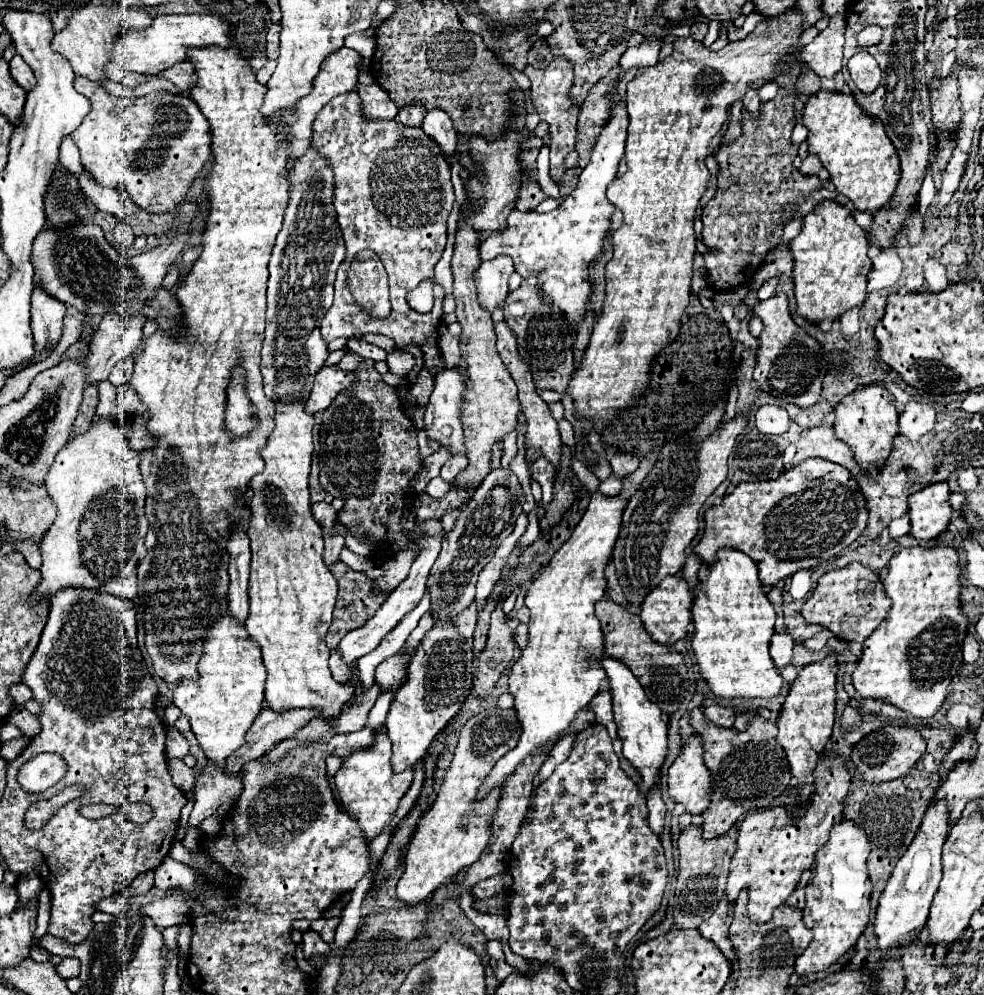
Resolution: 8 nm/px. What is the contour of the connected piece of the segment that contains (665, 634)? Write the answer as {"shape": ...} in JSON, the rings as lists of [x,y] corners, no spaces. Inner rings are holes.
{"shape":[[[669,575],[669,579],[663,579],[643,601],[641,621],[657,643],[673,645],[675,641],[687,635],[687,625],[691,621],[691,605],[693,605],[693,599],[691,599],[687,581],[679,575]]]}

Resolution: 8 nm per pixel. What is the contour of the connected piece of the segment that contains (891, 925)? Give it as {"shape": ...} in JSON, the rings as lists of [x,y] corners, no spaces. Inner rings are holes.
{"shape":[[[935,803],[927,809],[915,839],[907,847],[905,855],[897,861],[887,887],[881,893],[873,923],[881,953],[889,953],[893,947],[903,945],[909,939],[917,939],[921,929],[925,927],[931,901],[941,881],[941,847],[945,839],[947,839],[947,805]]]}

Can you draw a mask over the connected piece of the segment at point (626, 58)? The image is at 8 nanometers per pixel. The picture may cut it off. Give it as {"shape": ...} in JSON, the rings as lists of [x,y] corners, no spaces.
{"shape":[[[647,37],[643,45],[639,45],[639,47],[629,47],[629,49],[623,53],[621,61],[619,61],[619,65],[623,67],[623,73],[625,73],[627,69],[631,69],[631,67],[643,69],[643,67],[653,65],[653,63],[659,59],[659,49],[661,49],[661,41],[659,41],[657,37]]]}

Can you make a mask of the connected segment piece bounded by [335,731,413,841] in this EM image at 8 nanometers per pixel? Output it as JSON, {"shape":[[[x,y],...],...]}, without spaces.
{"shape":[[[377,731],[375,743],[365,751],[355,751],[349,759],[343,761],[341,769],[335,773],[335,785],[339,795],[339,805],[351,817],[357,819],[361,831],[365,831],[365,839],[371,841],[381,835],[391,823],[401,797],[409,791],[413,781],[413,769],[403,773],[393,773],[391,769],[391,741],[383,731]]]}

